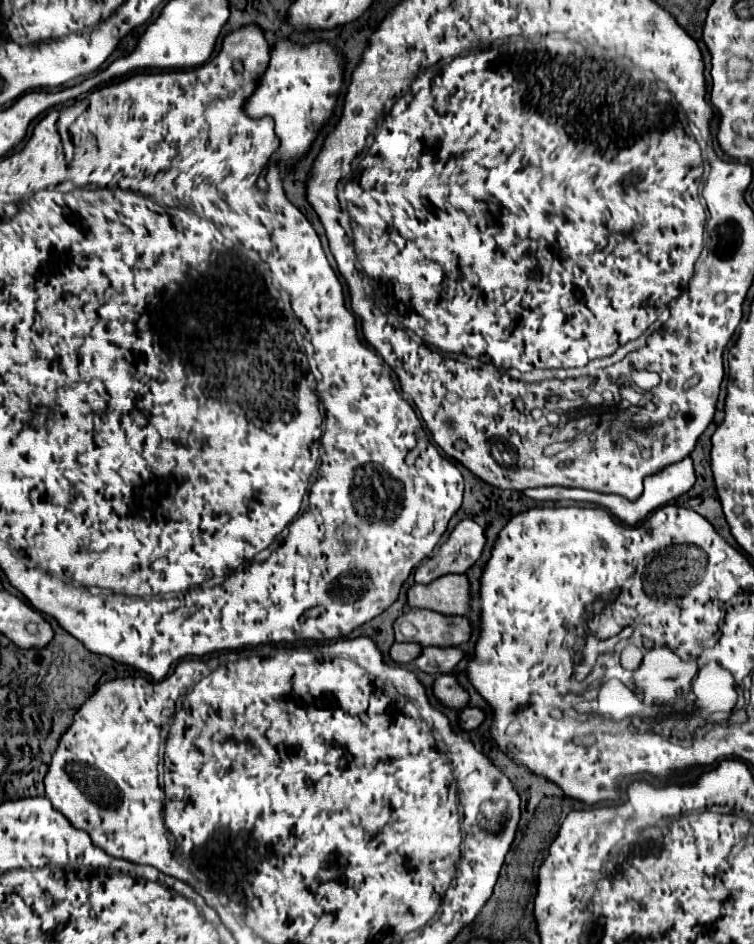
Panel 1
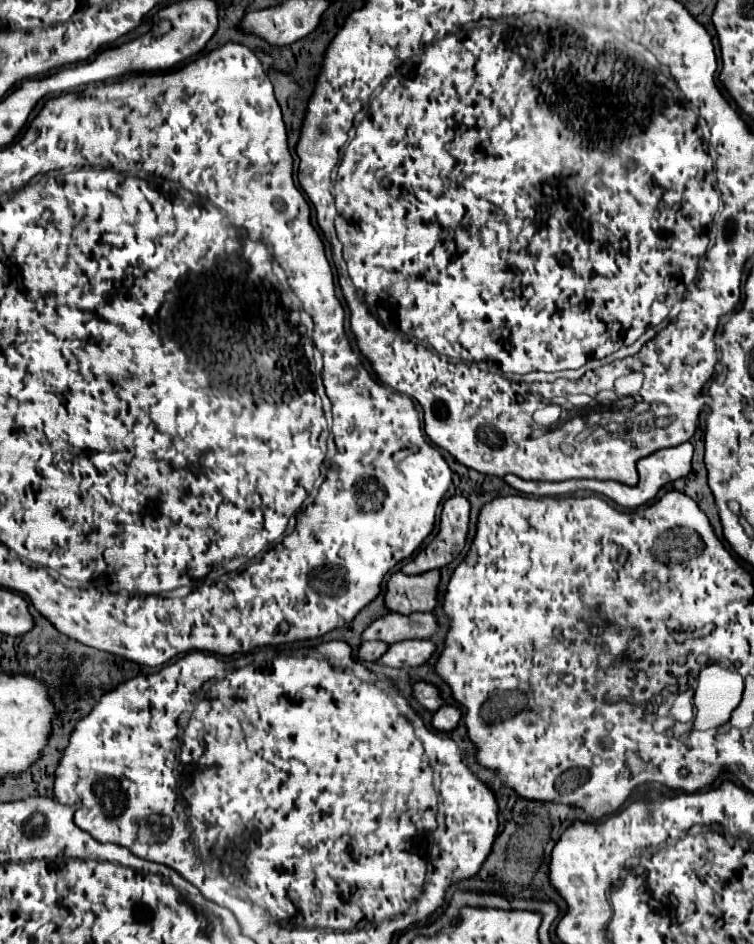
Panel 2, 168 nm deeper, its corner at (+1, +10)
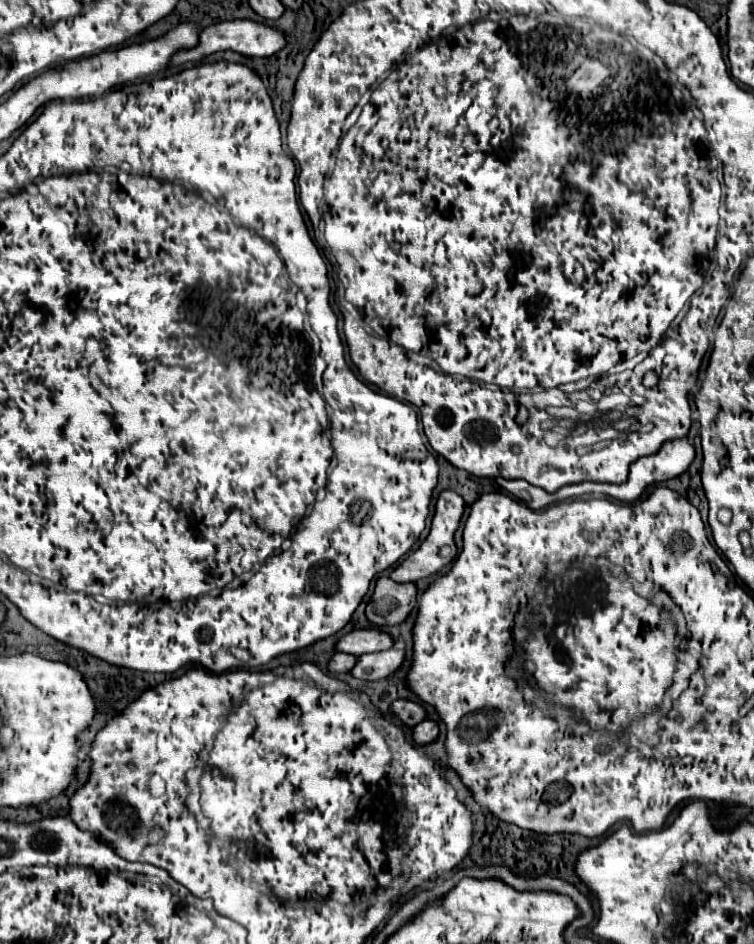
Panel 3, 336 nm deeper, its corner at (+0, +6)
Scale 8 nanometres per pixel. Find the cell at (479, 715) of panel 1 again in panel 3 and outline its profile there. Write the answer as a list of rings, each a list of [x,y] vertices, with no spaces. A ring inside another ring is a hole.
[[[424,720],[414,728],[414,742],[416,744],[428,744],[432,740],[436,740],[440,734],[440,728],[434,720]]]

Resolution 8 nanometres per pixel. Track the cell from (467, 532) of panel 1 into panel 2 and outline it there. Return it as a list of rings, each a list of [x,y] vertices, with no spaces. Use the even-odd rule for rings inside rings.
[[[451,496],[441,510],[437,534],[401,568],[405,574],[423,574],[447,566],[463,548],[469,530],[469,502],[465,496]]]

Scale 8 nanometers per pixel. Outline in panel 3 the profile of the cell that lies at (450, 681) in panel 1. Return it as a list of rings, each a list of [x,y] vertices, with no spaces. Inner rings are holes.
[[[402,698],[392,702],[392,710],[402,718],[404,724],[408,724],[408,726],[412,726],[412,728],[426,718],[426,710],[424,710],[422,704],[410,702],[410,700],[402,700]]]

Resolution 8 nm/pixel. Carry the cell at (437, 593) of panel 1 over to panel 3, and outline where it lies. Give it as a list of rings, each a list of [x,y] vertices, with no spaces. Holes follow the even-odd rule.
[[[380,576],[366,606],[366,616],[376,626],[396,626],[410,616],[416,600],[418,588],[414,582],[400,584],[388,576]]]

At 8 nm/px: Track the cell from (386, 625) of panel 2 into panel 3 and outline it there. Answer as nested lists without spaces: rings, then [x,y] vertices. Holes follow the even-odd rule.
[[[360,628],[360,630],[352,630],[346,636],[342,636],[336,644],[336,650],[362,656],[368,652],[382,652],[392,646],[394,646],[394,640],[390,634],[378,628]]]

